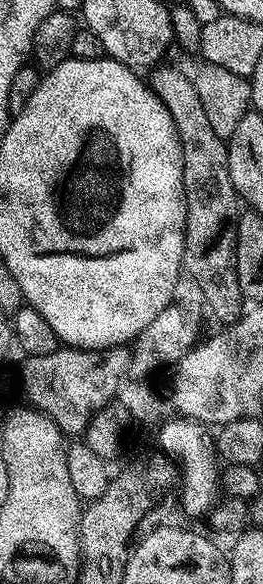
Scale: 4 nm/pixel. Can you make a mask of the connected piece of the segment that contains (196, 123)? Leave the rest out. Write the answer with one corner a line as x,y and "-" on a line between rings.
154,67
148,73
147,83
159,102
167,106
167,114
171,114
171,122
175,122
181,143
185,187
185,253
181,259
183,272
197,283
218,325
228,326
243,315
243,297
237,277
237,223
243,215
243,201
237,195
235,186
231,186
226,141
221,140
211,127
207,113
203,110
203,102
199,102
199,90
195,90
192,75
188,71
185,73
177,68
165,67

